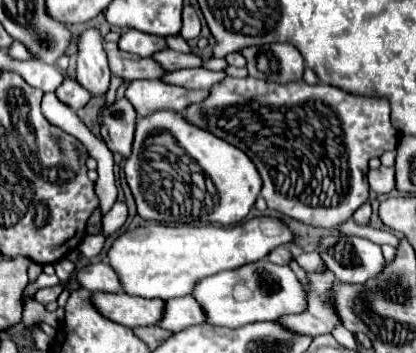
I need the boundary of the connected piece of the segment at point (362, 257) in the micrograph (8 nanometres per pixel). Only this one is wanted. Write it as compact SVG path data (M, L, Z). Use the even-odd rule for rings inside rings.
M324 236L318 242L318 252L326 262L326 266L336 274L336 278L346 284L360 284L372 278L384 266L384 256L380 246L358 236ZM342 238L346 238L348 244L352 244L354 256L358 260L358 264L352 264L352 268L344 268L340 262L334 260L334 256L330 256L328 244L336 244L336 240L342 240Z

